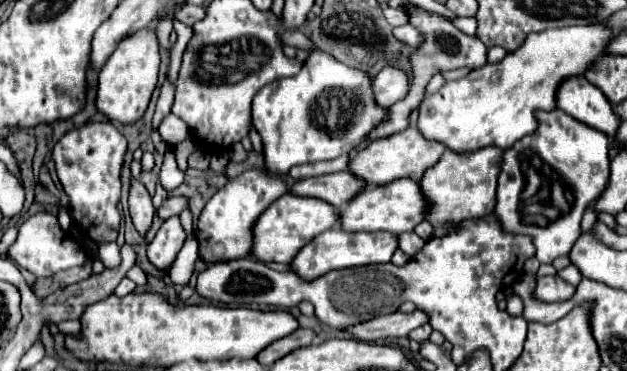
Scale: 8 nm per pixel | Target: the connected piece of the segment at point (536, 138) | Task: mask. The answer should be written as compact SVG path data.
M560 109L536 113L536 121L540 121L536 133L516 141L502 155L494 217L506 233L528 235L540 263L552 263L556 257L570 253L582 233L580 221L586 207L606 189L610 139Z

